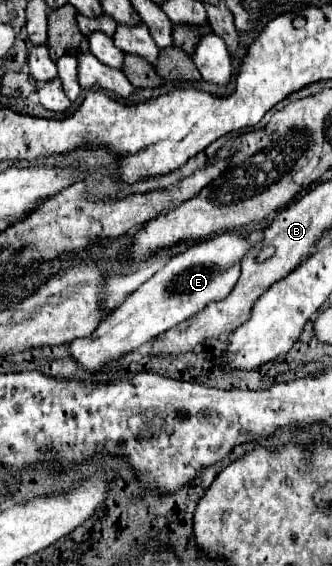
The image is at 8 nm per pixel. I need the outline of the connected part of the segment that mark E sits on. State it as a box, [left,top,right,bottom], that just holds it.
[70,232,274,372]

